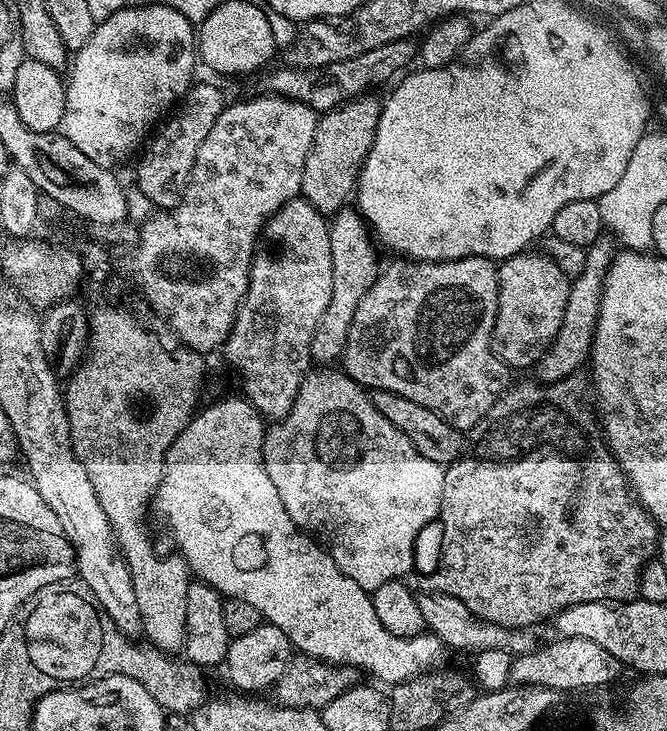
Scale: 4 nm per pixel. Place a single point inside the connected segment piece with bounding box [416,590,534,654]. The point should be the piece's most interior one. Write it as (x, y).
(444, 617)

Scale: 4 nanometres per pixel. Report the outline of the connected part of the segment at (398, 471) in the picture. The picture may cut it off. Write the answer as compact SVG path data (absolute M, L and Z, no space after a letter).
M309 371L294 398L294 406L264 434L264 465L286 514L322 545L346 578L374 589L382 582L399 580L413 571L415 542L422 528L440 515L444 468L414 450L414 442L382 418L371 395L347 372Z

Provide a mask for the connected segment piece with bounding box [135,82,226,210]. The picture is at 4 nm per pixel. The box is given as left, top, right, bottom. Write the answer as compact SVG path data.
M193 83L182 98L180 113L161 130L160 136L153 135L147 141L148 149L146 144L144 157L136 168L135 183L157 209L167 210L180 203L188 177L192 175L192 167L198 158L198 150L202 142L206 142L206 134L210 134L210 129L214 122L218 122L218 114L222 114L224 107L226 99L224 100L224 92L218 85Z

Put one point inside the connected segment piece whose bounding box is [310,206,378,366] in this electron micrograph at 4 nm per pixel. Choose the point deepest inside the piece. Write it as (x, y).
(354, 257)

